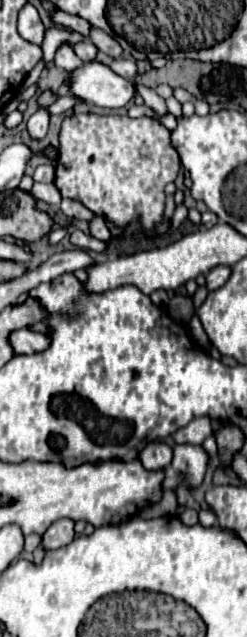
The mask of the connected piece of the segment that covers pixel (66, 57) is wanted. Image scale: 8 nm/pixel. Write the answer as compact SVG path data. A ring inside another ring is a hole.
M64 44L64 46L62 46L58 52L56 52L54 64L56 64L58 68L66 70L66 72L72 72L72 70L76 70L76 68L80 68L80 66L82 66L82 60L80 60L80 58L74 54L72 46Z

